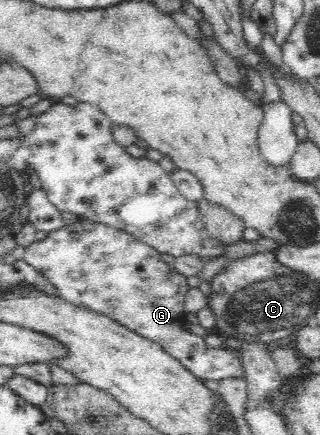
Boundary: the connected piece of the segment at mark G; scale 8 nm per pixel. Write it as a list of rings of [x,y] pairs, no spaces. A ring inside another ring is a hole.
[[[79,217],[77,222],[64,223],[62,228],[49,232],[43,240],[32,242],[25,250],[24,260],[58,289],[60,299],[106,315],[132,332],[159,344],[196,378],[221,381],[225,378],[244,377],[242,359],[234,350],[222,347],[212,349],[204,341],[204,337],[182,329],[186,322],[183,304],[189,290],[186,277],[164,263],[160,254],[154,248],[148,247],[148,244],[107,224]]]

